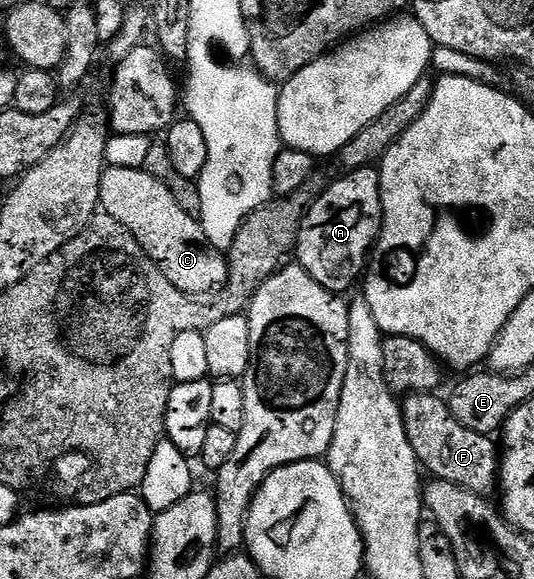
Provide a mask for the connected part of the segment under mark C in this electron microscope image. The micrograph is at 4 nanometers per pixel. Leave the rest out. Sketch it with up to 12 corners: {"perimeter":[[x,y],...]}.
{"perimeter":[[107,166],[101,210],[185,295],[230,282],[227,256],[168,186]]}

